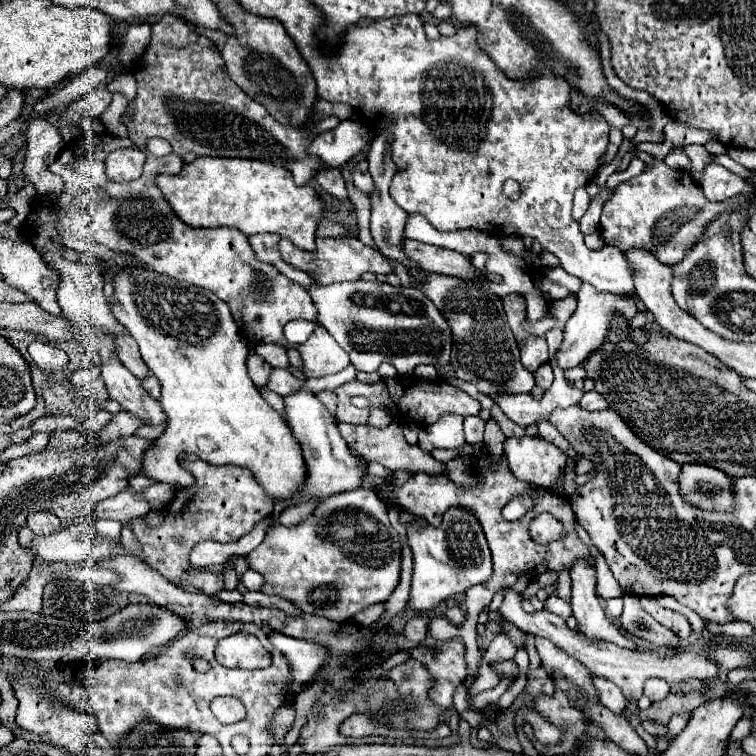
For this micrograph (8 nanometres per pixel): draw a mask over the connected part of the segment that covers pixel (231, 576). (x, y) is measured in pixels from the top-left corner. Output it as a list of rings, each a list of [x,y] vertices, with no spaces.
[[[231,556],[229,558],[229,562],[227,562],[227,566],[223,568],[223,576],[225,576],[225,588],[237,588],[237,584],[239,584],[239,578],[237,578],[237,574],[235,574],[235,570],[233,570],[233,562],[237,560],[237,556]]]

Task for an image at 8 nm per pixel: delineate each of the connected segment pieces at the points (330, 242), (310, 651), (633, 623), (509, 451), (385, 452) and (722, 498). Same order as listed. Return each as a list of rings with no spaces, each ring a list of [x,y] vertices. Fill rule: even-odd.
[[[343,236],[343,238],[317,238],[317,250],[305,252],[299,250],[291,240],[283,238],[279,242],[279,252],[283,260],[303,272],[307,272],[315,282],[327,286],[335,282],[347,282],[347,280],[359,280],[363,272],[373,272],[373,274],[391,274],[393,268],[389,260],[385,260],[375,248],[365,246],[359,238],[355,236]]]
[[[269,632],[271,644],[287,658],[291,672],[291,694],[299,694],[303,684],[311,682],[315,672],[329,660],[325,648],[317,648],[317,644],[309,644],[307,640],[289,640],[289,636],[281,636],[277,632]]]
[[[625,594],[623,600],[625,600],[625,610],[621,614],[621,626],[629,634],[639,636],[643,640],[649,640],[649,642],[653,642],[659,648],[665,648],[665,640],[677,640],[679,642],[679,638],[669,628],[661,626],[651,614],[647,614],[641,608],[637,596]]]
[[[507,438],[505,454],[511,472],[525,482],[553,488],[565,476],[567,454],[543,438]]]
[[[391,422],[387,428],[375,428],[375,426],[353,426],[353,424],[339,424],[339,432],[343,436],[343,440],[347,442],[347,446],[365,462],[379,462],[391,470],[411,470],[411,472],[429,472],[429,474],[443,474],[445,472],[445,464],[437,462],[431,454],[423,452],[419,446],[411,446],[405,442],[403,438],[403,424],[399,422]]]
[[[683,464],[679,492],[687,504],[709,512],[727,512],[735,504],[733,478],[707,464]]]

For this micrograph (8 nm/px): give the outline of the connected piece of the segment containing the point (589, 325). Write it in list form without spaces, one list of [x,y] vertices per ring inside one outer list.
[[[583,284],[581,292],[577,294],[577,310],[571,314],[571,318],[565,324],[565,336],[563,344],[557,352],[557,362],[561,368],[573,368],[579,366],[593,350],[597,350],[609,332],[609,324],[613,316],[625,318],[625,322],[631,322],[633,316],[637,314],[635,306],[635,296],[621,296],[621,294],[611,294],[611,292],[597,292],[591,284]]]

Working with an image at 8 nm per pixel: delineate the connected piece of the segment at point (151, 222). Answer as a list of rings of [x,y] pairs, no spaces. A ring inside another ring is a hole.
[[[111,134],[83,136],[67,144],[57,160],[49,166],[49,170],[53,174],[59,174],[65,182],[59,204],[67,214],[71,214],[71,232],[77,238],[105,244],[117,254],[133,254],[159,274],[167,274],[175,280],[183,280],[215,292],[231,308],[231,314],[247,342],[279,342],[285,348],[295,348],[301,354],[303,372],[309,378],[335,374],[349,366],[349,356],[345,354],[345,350],[333,340],[333,336],[329,336],[329,332],[325,332],[325,328],[317,324],[309,292],[305,292],[305,288],[297,282],[283,276],[275,266],[259,262],[243,232],[237,232],[237,228],[229,226],[191,228],[177,218],[177,214],[157,188],[155,176],[177,176],[177,172],[183,170],[183,162],[179,156],[167,154],[159,158],[147,152],[143,174],[131,184],[115,184],[105,176],[105,158],[111,150],[121,146],[133,146],[133,142],[115,138]],[[87,186],[99,186],[103,192],[107,192],[109,200],[107,204],[95,204],[85,214],[81,208],[73,210],[73,196],[87,190]],[[291,320],[309,320],[315,324],[315,330],[307,342],[291,346],[285,340],[283,326]]]

